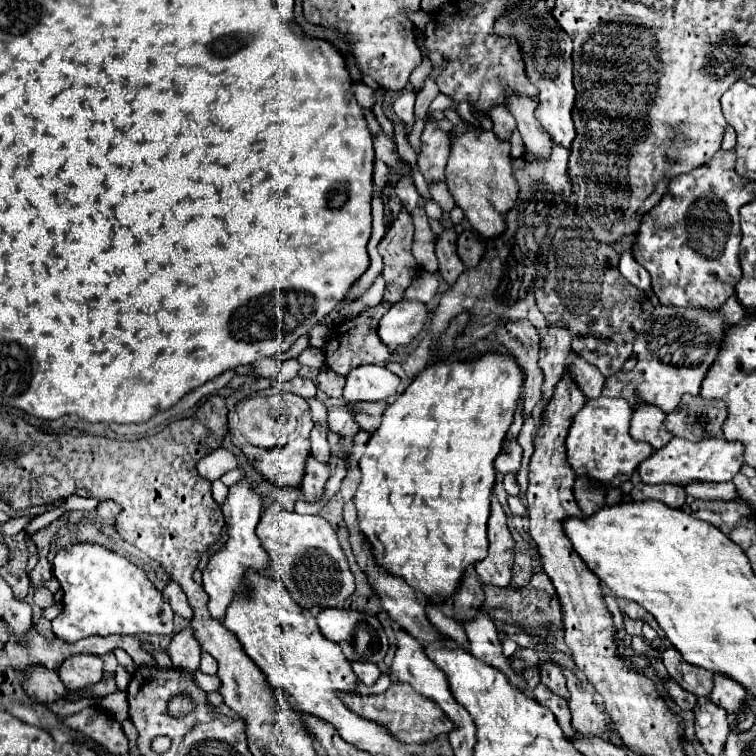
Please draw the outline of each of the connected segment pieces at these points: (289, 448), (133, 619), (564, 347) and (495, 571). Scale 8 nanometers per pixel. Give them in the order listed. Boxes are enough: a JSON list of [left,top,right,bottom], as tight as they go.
[[240,409,312,489],[52,543,174,643],[540,327,572,411],[474,493,514,587]]

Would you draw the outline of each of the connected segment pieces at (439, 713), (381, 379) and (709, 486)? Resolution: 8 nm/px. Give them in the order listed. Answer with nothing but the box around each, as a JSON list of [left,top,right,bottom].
[[340,683,454,745],[344,365,400,401],[684,481,738,501]]

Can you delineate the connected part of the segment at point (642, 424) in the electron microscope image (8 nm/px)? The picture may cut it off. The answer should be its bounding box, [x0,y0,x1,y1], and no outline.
[630,407,672,449]

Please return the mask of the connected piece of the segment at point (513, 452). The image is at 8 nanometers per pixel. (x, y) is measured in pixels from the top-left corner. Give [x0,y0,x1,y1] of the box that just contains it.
[494,439,522,475]

